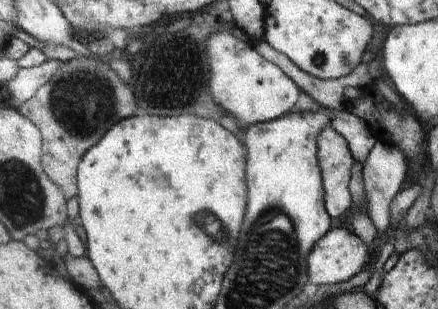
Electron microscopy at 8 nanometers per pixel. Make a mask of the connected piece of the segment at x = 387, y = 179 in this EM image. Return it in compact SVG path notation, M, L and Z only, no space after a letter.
M379 139L370 152L366 154L366 160L362 162L362 188L365 195L363 210L374 228L376 235L380 236L390 227L389 204L396 193L400 192L400 185L407 175L407 166L400 150L383 139Z

